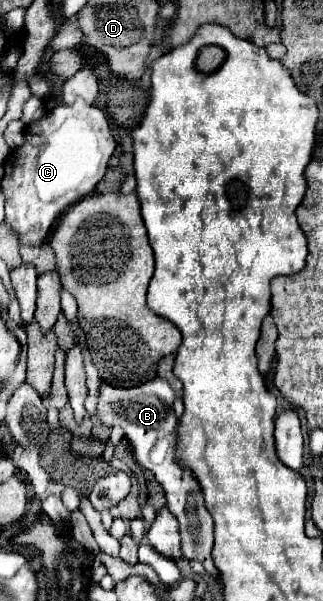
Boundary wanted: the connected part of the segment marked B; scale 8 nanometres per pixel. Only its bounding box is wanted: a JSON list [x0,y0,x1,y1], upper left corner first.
[97,378,217,576]

